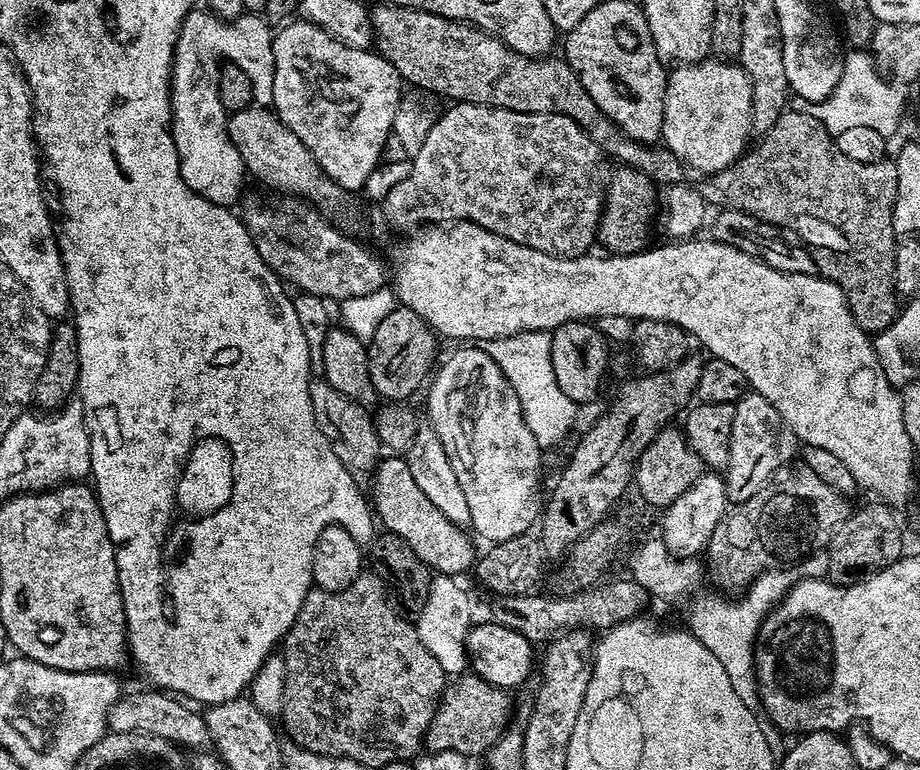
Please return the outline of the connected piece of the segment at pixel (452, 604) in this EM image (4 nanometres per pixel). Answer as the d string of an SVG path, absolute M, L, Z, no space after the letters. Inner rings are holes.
M433 575L429 597L414 620L422 646L426 646L426 650L438 658L438 666L442 666L445 674L452 678L459 677L469 667L468 631L474 623L472 600L460 582L455 576Z

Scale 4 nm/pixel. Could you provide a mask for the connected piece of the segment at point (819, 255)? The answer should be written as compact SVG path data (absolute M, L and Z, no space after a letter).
M785 110L778 118L778 122L774 122L774 126L770 126L770 130L766 130L759 137L760 144L753 143L743 156L739 156L733 164L726 166L726 170L705 175L701 179L704 181L699 181L698 184L700 197L703 198L705 205L712 206L712 204L721 203L720 205L734 208L738 212L744 212L747 216L753 216L754 219L759 220L765 226L771 226L776 230L785 228L786 231L793 232L797 236L793 237L801 245L806 246L808 252L814 258L817 273L823 276L825 280L833 280L840 287L848 303L850 314L854 318L854 322L858 322L860 329L869 334L881 332L883 328L891 326L898 311L898 303L896 304L898 293L894 283L894 250L896 249L898 234L892 225L892 207L898 194L898 170L895 163L888 158L875 160L874 162L854 162L854 158L846 158L846 154L842 154L842 150L838 150L834 136L828 132L826 126L818 118L812 117L806 110L792 111Z

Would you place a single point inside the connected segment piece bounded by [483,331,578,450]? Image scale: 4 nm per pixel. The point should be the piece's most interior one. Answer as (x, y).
(524, 357)

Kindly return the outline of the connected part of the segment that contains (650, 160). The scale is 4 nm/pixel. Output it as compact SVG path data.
M384 2L370 12L374 44L398 70L405 85L413 84L426 92L437 92L448 102L485 104L491 108L505 108L515 112L534 114L562 114L578 126L596 143L605 157L613 156L621 165L646 174L660 186L681 183L682 165L672 151L656 144L631 140L624 131L586 94L586 86L574 74L563 58L541 58L518 54L496 36L465 24L463 20L442 18L413 8L394 6Z

